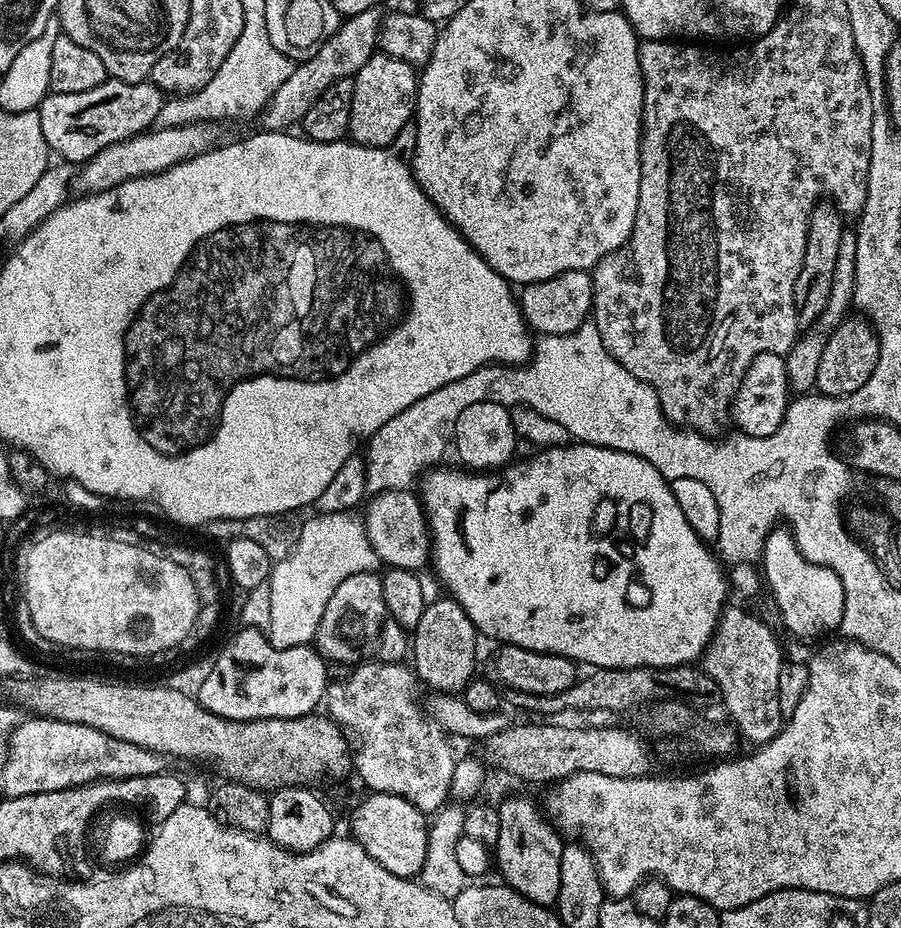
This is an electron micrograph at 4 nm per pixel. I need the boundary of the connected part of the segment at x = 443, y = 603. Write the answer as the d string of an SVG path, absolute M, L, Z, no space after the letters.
M433 599L422 614L418 626L410 636L410 664L421 685L429 684L436 692L460 694L476 671L476 640L478 633L470 622L466 610L457 600Z

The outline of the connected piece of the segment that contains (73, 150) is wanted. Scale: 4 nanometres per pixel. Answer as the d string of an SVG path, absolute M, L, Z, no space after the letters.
M111 78L102 86L94 86L94 90L82 90L82 94L52 92L45 96L38 109L42 135L61 161L83 166L106 146L149 131L159 121L165 99L165 93L151 82L131 84Z

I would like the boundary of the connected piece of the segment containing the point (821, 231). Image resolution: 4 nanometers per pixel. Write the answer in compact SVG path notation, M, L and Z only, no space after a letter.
M821 203L812 211L806 250L802 258L802 270L798 270L798 282L794 286L796 319L801 329L811 329L819 321L821 314L828 309L834 286L834 270L838 266L838 246L846 235L844 223L846 223L845 217L835 203Z

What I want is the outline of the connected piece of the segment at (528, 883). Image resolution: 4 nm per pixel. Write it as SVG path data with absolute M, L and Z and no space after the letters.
M512 796L509 800L499 801L498 807L502 827L498 829L498 842L494 846L494 864L497 869L500 867L499 879L518 894L530 898L530 902L545 906L555 905L562 874L562 850L565 841L546 819L541 805L537 801L535 804L530 797Z

